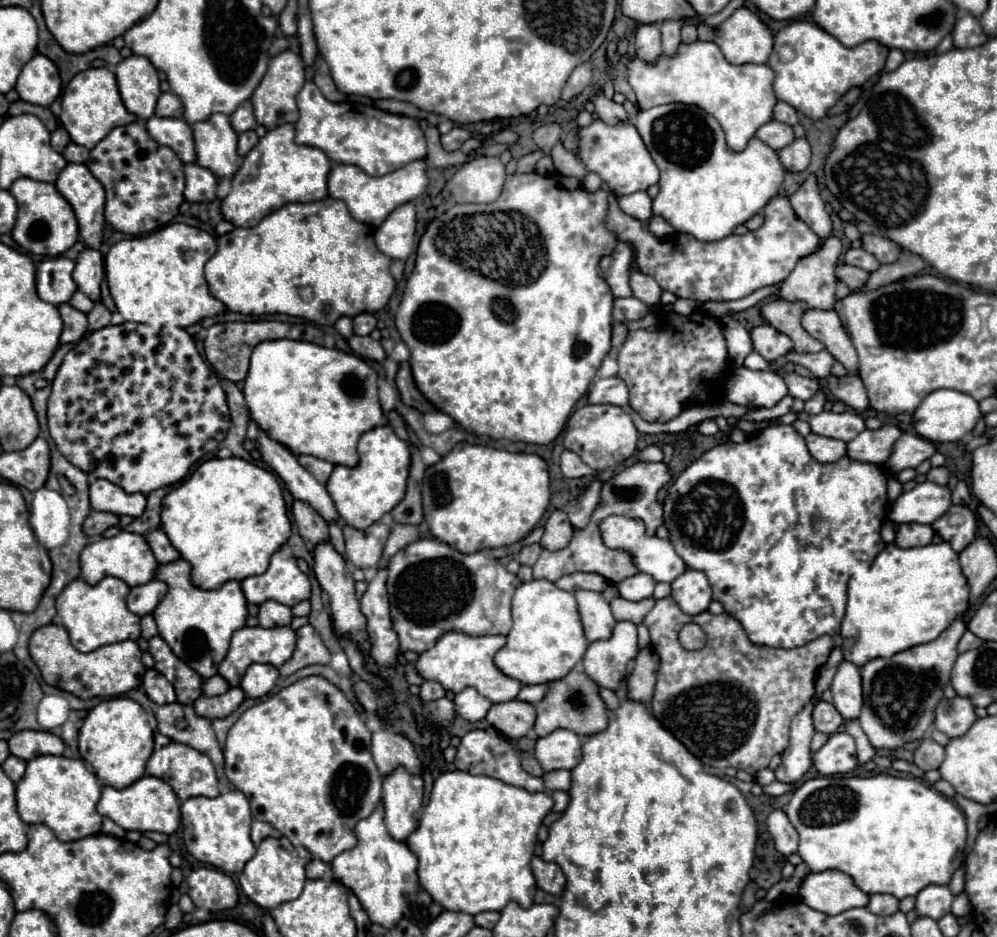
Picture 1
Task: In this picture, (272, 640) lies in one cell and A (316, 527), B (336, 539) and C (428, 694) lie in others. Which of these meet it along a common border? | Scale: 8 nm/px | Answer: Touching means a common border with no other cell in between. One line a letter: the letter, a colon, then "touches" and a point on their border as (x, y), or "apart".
A: apart
B: apart
C: apart

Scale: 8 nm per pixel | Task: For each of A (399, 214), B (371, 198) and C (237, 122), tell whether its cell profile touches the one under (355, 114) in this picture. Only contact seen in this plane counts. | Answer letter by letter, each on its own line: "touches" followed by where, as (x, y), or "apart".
A: apart
B: touches (379, 175)
C: apart

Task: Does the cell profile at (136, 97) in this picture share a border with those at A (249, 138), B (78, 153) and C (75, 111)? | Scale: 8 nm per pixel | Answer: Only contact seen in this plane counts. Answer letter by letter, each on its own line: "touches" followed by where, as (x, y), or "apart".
A: apart
B: apart
C: touches (120, 95)

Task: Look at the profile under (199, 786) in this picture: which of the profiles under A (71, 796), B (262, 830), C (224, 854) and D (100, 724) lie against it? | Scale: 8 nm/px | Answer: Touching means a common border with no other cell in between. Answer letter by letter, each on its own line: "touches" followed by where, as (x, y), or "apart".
A: apart
B: apart
C: touches (201, 796)
D: touches (147, 761)

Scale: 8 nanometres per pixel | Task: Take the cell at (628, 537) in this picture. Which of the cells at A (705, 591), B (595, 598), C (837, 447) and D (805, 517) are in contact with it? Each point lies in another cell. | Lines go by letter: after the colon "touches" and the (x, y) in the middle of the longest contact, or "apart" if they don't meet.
A: touches (679, 575)
B: apart
C: apart
D: touches (677, 553)

